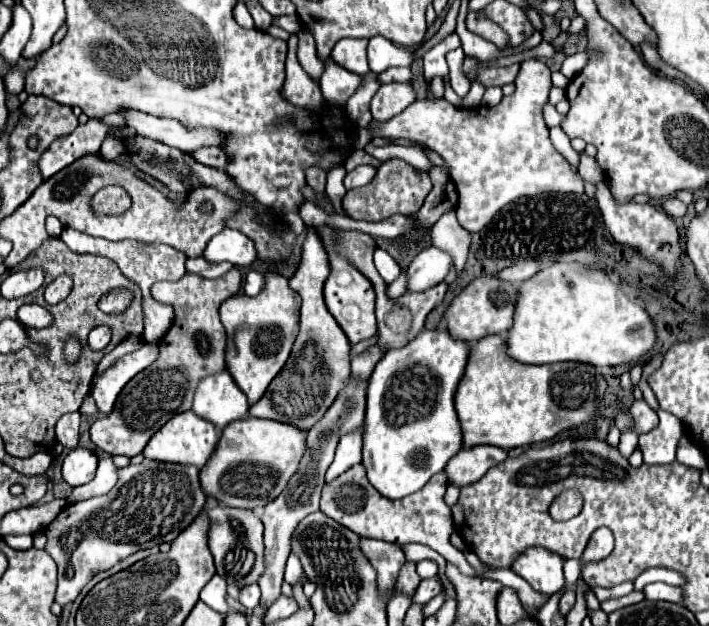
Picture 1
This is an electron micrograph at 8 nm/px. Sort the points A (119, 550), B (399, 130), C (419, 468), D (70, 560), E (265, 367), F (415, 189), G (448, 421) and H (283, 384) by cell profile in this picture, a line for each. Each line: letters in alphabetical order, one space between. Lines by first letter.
A D
B
C G
E
F
H

